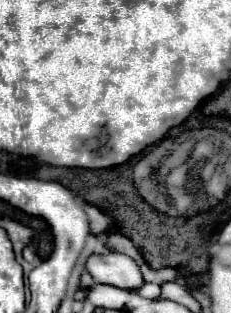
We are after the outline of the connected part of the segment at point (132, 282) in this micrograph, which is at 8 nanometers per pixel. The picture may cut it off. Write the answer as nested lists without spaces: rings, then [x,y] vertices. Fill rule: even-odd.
[[[115,251],[107,255],[93,255],[87,261],[87,271],[93,275],[95,283],[119,289],[141,289],[145,285],[139,265],[131,257]]]

